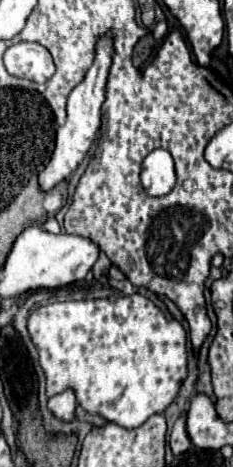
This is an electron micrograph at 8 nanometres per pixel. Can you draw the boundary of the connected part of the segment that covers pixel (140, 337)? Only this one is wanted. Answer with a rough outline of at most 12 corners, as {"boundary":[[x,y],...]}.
{"boundary":[[143,295],[49,303],[47,395],[125,429],[187,377],[185,327]]}

